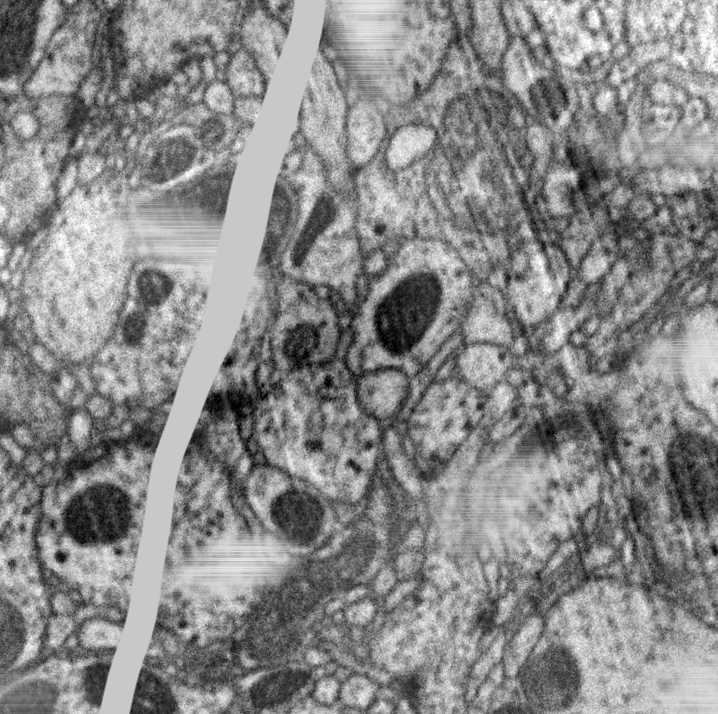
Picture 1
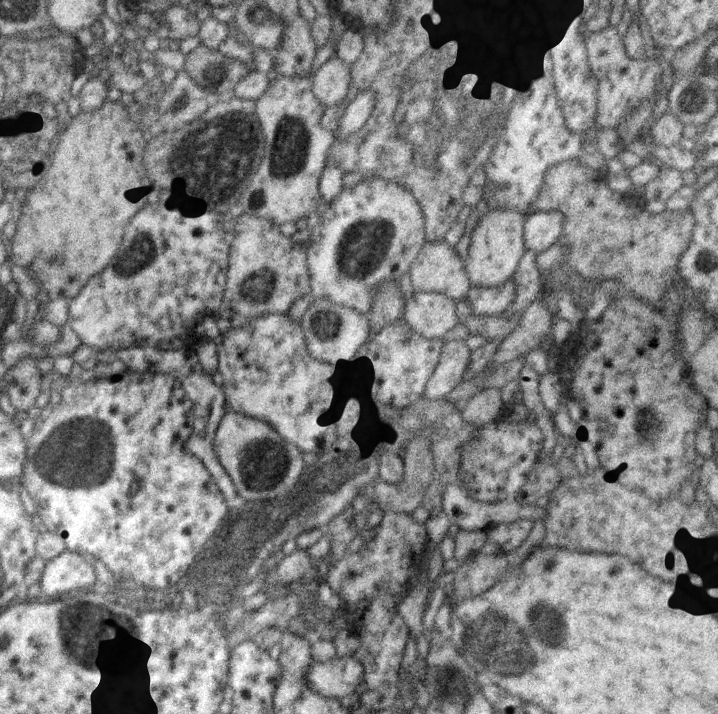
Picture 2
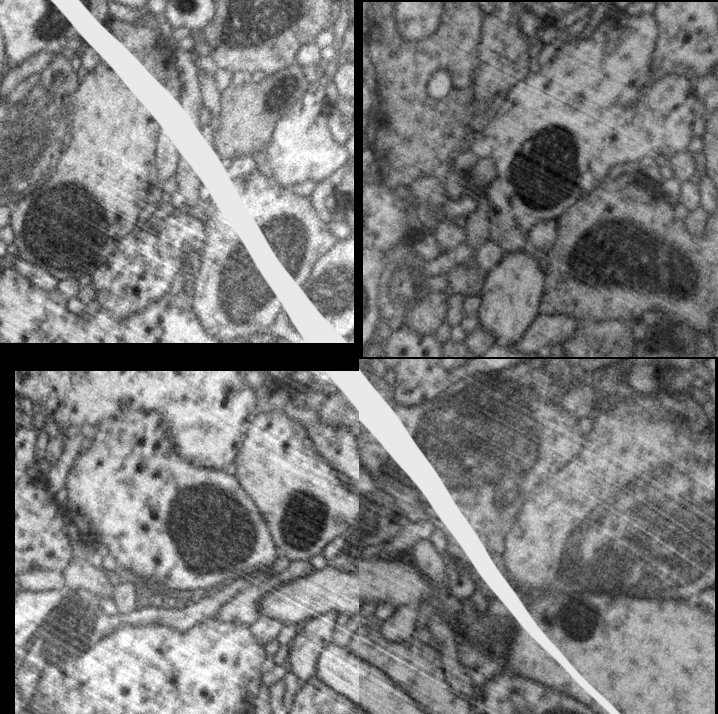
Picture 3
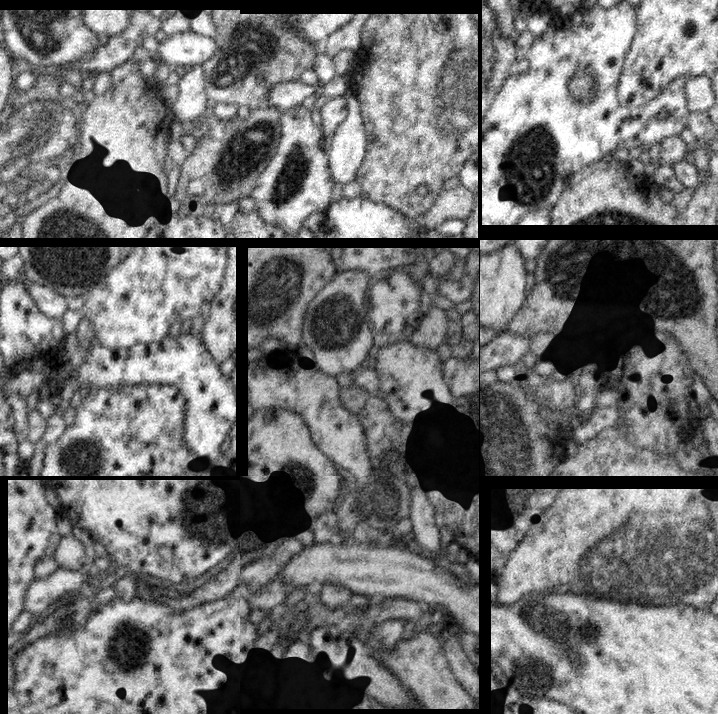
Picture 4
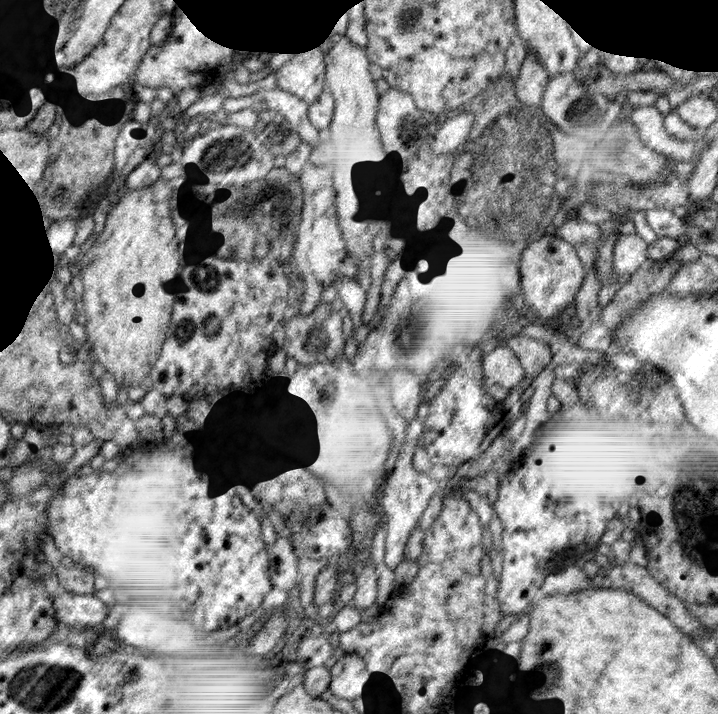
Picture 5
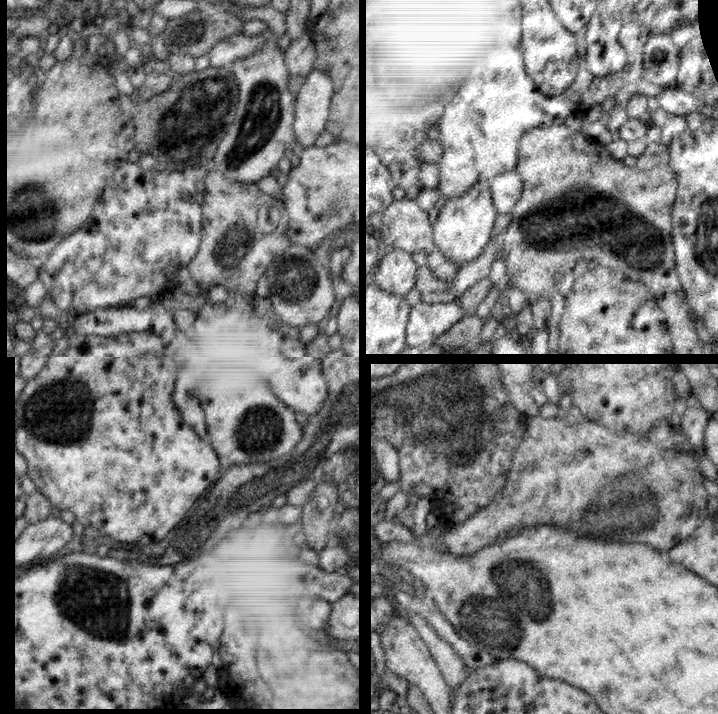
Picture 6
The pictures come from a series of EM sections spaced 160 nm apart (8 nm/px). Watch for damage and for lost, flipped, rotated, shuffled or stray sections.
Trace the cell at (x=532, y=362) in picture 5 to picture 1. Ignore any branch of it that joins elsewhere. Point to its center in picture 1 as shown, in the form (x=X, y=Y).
(x=481, y=324)

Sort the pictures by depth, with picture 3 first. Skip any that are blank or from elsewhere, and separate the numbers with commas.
3, 4, 6, 2, 1, 5

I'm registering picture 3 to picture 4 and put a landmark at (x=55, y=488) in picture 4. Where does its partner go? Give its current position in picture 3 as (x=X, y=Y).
(x=57, y=503)

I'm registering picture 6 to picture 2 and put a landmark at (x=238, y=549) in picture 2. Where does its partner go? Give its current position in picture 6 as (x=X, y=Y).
(x=218, y=507)

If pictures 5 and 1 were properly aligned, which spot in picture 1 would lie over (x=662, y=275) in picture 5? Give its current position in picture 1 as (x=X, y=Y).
(x=639, y=258)

